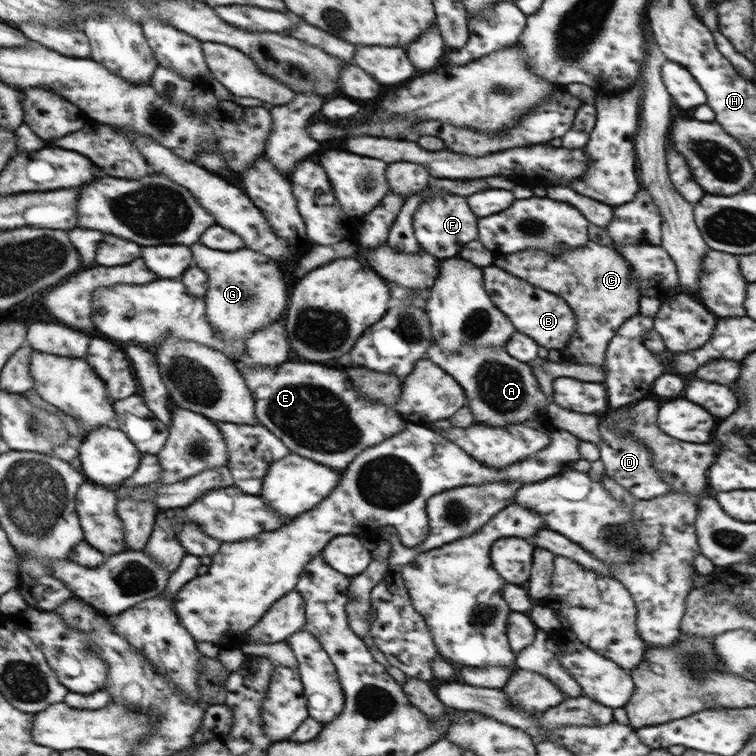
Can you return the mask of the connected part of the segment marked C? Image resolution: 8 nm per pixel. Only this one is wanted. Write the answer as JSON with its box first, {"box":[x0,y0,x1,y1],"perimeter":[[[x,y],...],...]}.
{"box":[492,241,640,371],"perimeter":[[[589,241],[583,246],[561,253],[528,249],[520,254],[496,254],[492,264],[540,290],[552,291],[569,303],[575,317],[576,333],[565,350],[560,349],[564,361],[592,364],[606,371],[606,348],[620,326],[638,314],[640,288],[636,286],[630,262],[611,247]]]}

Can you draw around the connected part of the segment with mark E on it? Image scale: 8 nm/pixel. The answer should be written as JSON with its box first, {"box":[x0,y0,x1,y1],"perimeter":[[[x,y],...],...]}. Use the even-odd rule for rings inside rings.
{"box":[234,359,406,471],"perimeter":[[[236,359],[234,362],[254,397],[258,422],[281,438],[292,453],[336,471],[351,465],[362,450],[376,446],[406,428],[406,420],[394,410],[358,396],[348,386],[352,382],[346,372],[330,370],[331,364],[284,362],[270,368],[264,365],[248,367]]]}

